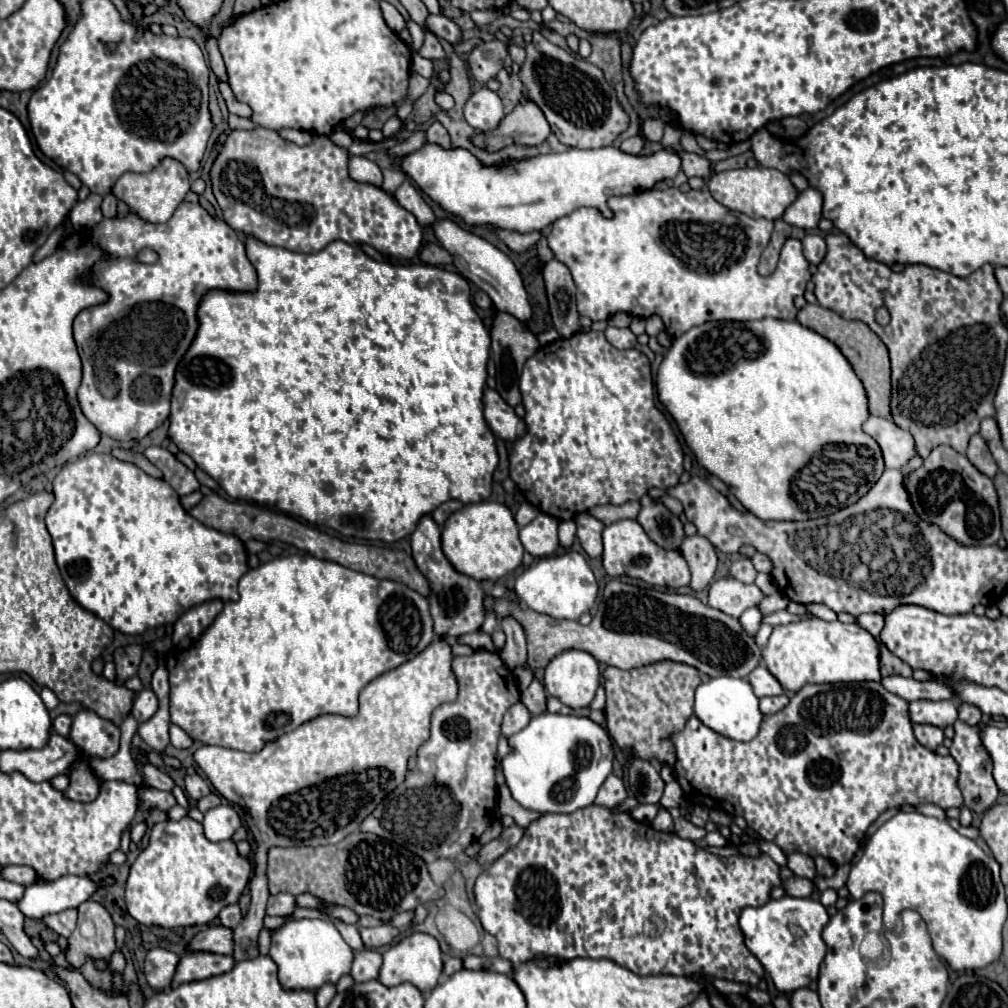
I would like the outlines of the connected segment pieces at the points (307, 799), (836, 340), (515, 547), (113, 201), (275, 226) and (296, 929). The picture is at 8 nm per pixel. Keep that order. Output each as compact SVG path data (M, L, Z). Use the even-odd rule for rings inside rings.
M434 639L422 653L418 653L412 661L376 677L370 681L360 693L360 711L354 717L340 715L320 715L302 723L298 729L284 733L282 737L268 741L258 753L244 753L226 747L202 745L194 751L194 763L200 771L210 779L214 789L228 799L230 803L238 803L254 827L260 833L258 845L254 849L254 873L250 877L250 911L236 927L236 945L232 957L236 961L258 957L258 933L264 927L262 919L266 915L268 901L268 879L266 879L266 855L272 847L318 847L340 843L346 835L358 831L360 823L376 809L376 805L388 795L396 785L400 785L406 777L408 759L418 751L418 747L428 739L430 733L430 715L442 703L454 701L458 693L456 677L450 669L452 651L450 647Z
M810 303L798 311L796 321L820 333L822 337L830 339L842 351L842 355L848 359L848 363L852 365L852 369L856 371L858 379L866 389L870 415L890 419L890 359L888 359L888 349L880 341L880 337L872 329L868 329L868 325L864 325L862 321L846 321L838 313L832 313L830 309L824 309L820 305L810 305Z
M494 501L472 503L464 505L460 511L454 511L442 527L440 541L442 541L442 551L446 559L452 563L452 567L458 573L468 575L480 583L496 581L512 573L516 567L520 567L524 555L514 515L506 505Z
M112 193L106 195L104 201L102 201L102 213L104 213L104 217L116 217L116 207L118 207L118 199Z
M260 125L250 131L234 129L210 167L212 193L224 213L224 221L234 231L254 235L268 245L278 245L298 253L316 253L328 243L340 239L346 243L372 245L380 253L386 251L396 259L412 259L422 245L422 227L416 217L380 187L350 179L348 159L348 149L334 145L330 135L312 135L312 143L300 147L282 139L278 131L264 129Z
M294 919L272 931L270 957L278 965L278 979L286 991L306 989L318 991L324 983L338 983L342 975L350 973L352 949L342 939L332 921L326 919Z

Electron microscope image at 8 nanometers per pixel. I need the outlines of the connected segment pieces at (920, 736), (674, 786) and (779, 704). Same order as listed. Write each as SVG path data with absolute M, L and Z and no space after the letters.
M914 725L914 735L916 739L928 747L928 749L936 749L938 745L942 745L944 741L944 733L940 727L934 727L934 725Z
M676 781L666 783L666 789L664 789L662 799L660 799L660 805L666 807L666 809L672 809L672 807L680 807L682 801L684 801L684 793L682 793L680 785Z
M786 693L774 695L774 697L760 697L760 711L762 711L764 715L778 713L780 709L784 709L786 703L788 703L788 695L786 695Z

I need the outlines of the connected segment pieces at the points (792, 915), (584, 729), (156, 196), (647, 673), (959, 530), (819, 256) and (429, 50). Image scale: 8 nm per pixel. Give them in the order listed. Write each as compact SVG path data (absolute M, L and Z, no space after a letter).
M790 895L770 899L760 907L744 907L740 913L740 929L744 933L746 947L762 963L778 991L784 993L808 987L808 983L816 979L818 967L826 955L820 929L824 929L828 921L830 917L820 901L796 899Z
M540 713L534 715L522 731L508 737L508 745L512 749L510 755L502 757L502 773L512 797L530 811L538 813L574 813L594 803L600 785L612 773L614 749L608 733L596 725L588 717L574 717L574 715L554 715L554 713Z
M164 157L150 173L124 173L112 189L112 193L120 201L124 201L134 213L138 213L140 217L152 223L168 221L168 217L172 217L172 213L184 201L188 191L190 191L188 171L180 161L172 157Z
M666 659L628 671L606 667L602 677L606 689L606 727L614 743L622 751L630 751L632 757L674 765L676 751L672 735L682 731L692 717L694 689L700 685L700 671L692 665Z
M948 445L932 449L924 463L906 473L904 487L918 517L940 527L946 535L964 547L996 545L1000 539L1000 511L992 479L984 477L966 455L956 453Z
M806 235L802 239L802 245L804 245L804 257L810 263L818 265L824 259L824 255L826 255L826 243L824 243L824 239L820 235Z
M426 33L424 43L422 43L422 47L416 53L422 55L422 57L426 57L426 59L432 59L432 61L434 59L444 59L444 49L438 43L438 39L434 37L434 33Z

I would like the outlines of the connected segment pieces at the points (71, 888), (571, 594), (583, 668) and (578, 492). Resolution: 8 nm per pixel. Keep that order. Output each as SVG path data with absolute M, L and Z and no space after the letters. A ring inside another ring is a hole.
M64 875L54 881L38 881L24 887L24 895L16 901L16 907L28 919L44 919L46 915L54 915L66 911L70 907L78 907L96 891L96 883L88 877Z
M564 551L538 559L516 577L512 589L516 597L530 609L550 615L554 619L578 619L582 613L590 611L598 593L594 573L578 551Z
M570 649L570 651L564 651L560 655L556 655L546 671L544 671L544 687L546 691L560 699L564 705L568 707L588 707L594 699L594 693L600 685L600 667L598 667L598 661L590 655L590 653L584 653L584 651L576 651L576 649Z
M580 331L576 335L572 335L570 339L556 339L550 345L540 347L524 365L522 377L520 377L520 391L522 391L522 405L526 409L524 415L524 423L526 423L526 435L518 437L512 445L512 453L508 457L510 461L510 477L512 481L520 487L520 491L526 495L528 503L532 503L534 507L538 507L542 513L550 515L552 513L560 513L564 511L564 515L560 515L560 521L570 521L576 517L576 513L588 511L596 505L622 505L626 501L638 501L642 495L648 493L648 489L658 487L658 489L668 489L672 485L676 485L680 481L682 475L682 447L676 439L676 435L672 433L666 417L654 407L654 383L652 383L652 373L650 373L650 361L644 353L640 353L638 349L626 349L620 351L616 347L612 347L602 331Z

